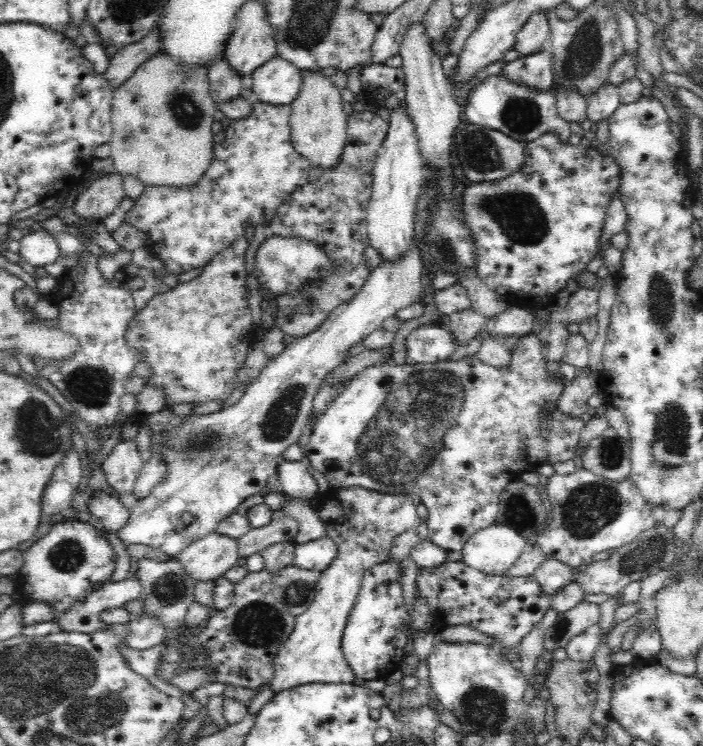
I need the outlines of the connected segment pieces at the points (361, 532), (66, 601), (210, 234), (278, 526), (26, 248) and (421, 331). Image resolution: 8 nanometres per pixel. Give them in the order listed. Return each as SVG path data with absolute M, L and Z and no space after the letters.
M359 486L329 487L312 500L318 501L318 508L314 509L317 518L338 552L327 570L319 574L309 607L295 618L296 627L274 660L274 678L263 685L272 686L277 692L308 683L354 682L356 676L342 652L342 640L364 573L381 561L387 561L394 539L420 523L417 508L404 495L391 496Z
M74 518L54 524L48 533L26 550L24 559L25 564L16 574L17 591L26 597L29 596L29 602L44 601L44 603L50 603L56 609L56 618L72 603L84 600L84 597L95 588L110 581L110 576L115 572L115 561L117 560L110 541L106 540L102 532L96 530L93 525L82 523Z
M253 99L251 111L230 123L226 130L226 139L215 146L210 164L200 180L183 187L145 186L142 194L133 200L134 204L130 211L119 212L123 217L121 224L128 224L142 232L145 250L152 252L168 275L177 276L191 268L206 266L222 250L244 238L246 226L263 226L268 229L278 208L290 198L290 194L310 182L308 174L312 163L306 157L302 157L291 144L290 113L290 105L273 105Z
M274 511L272 520L268 524L248 530L246 535L237 540L238 559L246 559L252 554L264 551L268 546L293 540L297 534L296 521L282 515L279 511Z
M43 228L25 231L15 248L20 257L32 266L52 264L60 256L58 239Z
M420 325L407 336L406 358L412 363L446 360L457 349L457 341L446 327Z

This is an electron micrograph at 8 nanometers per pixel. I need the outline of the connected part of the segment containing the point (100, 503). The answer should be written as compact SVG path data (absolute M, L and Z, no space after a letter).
M94 490L87 500L86 509L104 528L115 532L120 532L122 526L126 526L126 520L130 516L130 511L115 496L104 490Z

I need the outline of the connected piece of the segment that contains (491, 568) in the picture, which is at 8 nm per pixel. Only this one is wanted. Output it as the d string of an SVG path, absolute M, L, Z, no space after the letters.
M494 524L467 540L463 562L490 576L506 576L517 564L528 542L516 530Z

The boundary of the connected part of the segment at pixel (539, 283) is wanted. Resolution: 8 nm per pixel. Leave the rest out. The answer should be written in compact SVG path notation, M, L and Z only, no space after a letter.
M548 131L546 134L542 134L540 138L528 142L524 146L525 157L523 158L522 166L516 172L497 181L472 183L463 190L461 221L467 228L470 240L473 242L473 251L476 259L475 273L478 275L478 279L489 290L504 295L511 299L512 302L524 304L525 307L534 309L536 307L550 307L558 290L564 288L565 283L570 279L574 279L579 272L586 270L588 262L597 256L597 244L601 235L606 206L611 197L614 195L617 196L621 176L618 165L613 161L611 156L602 157L597 152L593 153L592 150L585 149L580 145L572 146L569 143L563 144L559 140L558 131Z

